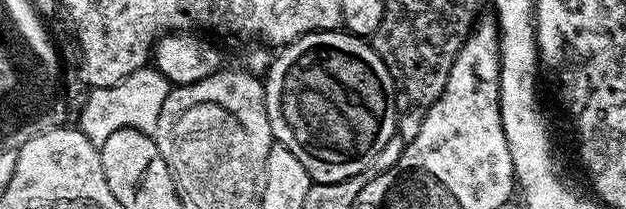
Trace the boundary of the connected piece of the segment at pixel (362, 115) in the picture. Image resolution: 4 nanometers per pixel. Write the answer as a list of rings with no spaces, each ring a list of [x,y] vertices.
[[[348,30],[309,32],[278,52],[281,53],[272,57],[263,80],[274,141],[287,146],[287,150],[307,166],[307,174],[314,184],[343,182],[343,178],[365,171],[375,154],[387,146],[397,131],[396,90],[387,66],[372,43]]]

